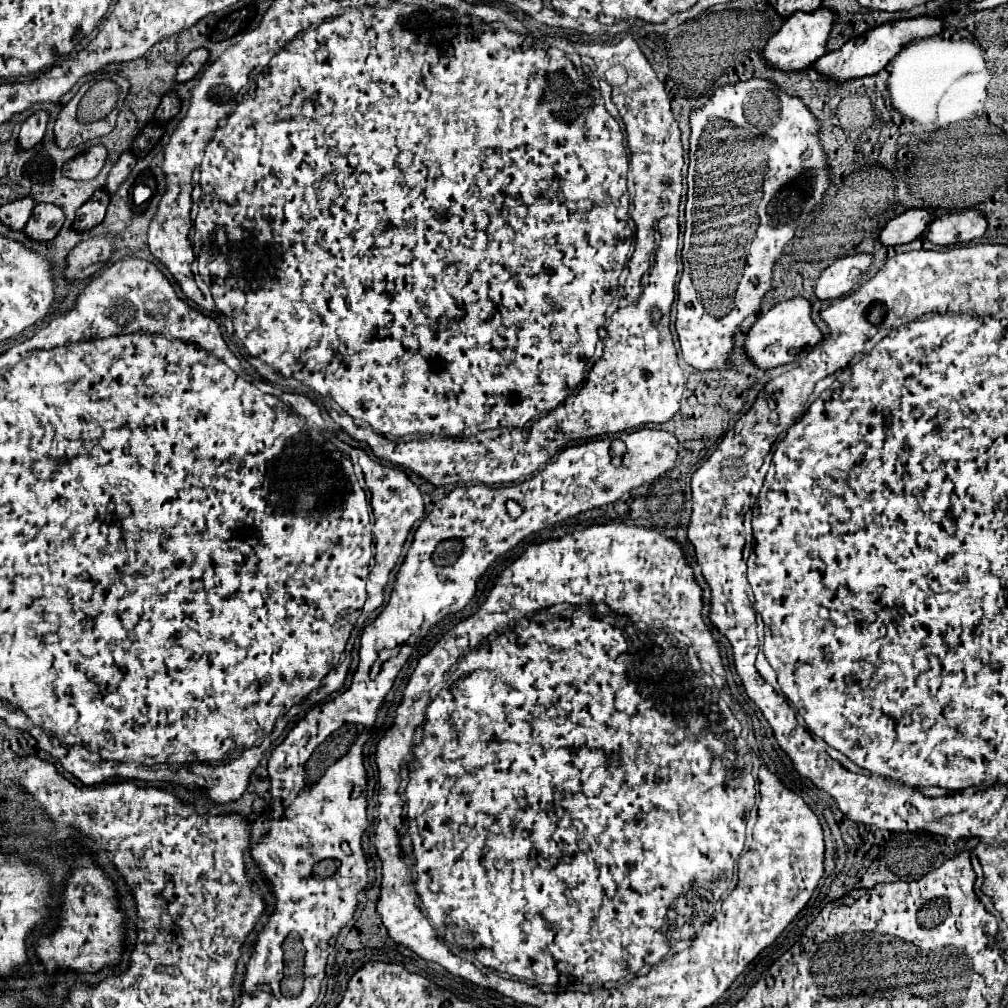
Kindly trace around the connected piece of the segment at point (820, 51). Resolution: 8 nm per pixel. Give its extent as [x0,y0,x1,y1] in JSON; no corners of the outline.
[760,9,834,71]

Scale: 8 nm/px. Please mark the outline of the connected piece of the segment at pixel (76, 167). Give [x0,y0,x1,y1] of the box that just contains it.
[62,145,106,181]

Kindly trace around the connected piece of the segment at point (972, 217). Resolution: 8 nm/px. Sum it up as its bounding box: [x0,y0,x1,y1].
[922,209,988,245]

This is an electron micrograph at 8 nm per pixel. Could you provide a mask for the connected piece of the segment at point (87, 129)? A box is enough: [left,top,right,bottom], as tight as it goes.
[54,85,122,149]

